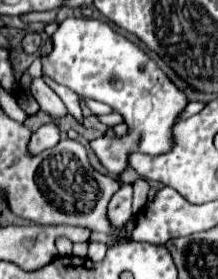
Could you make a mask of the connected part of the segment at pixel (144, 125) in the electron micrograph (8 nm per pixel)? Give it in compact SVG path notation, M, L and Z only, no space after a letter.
M81 17L65 19L55 35L51 35L51 43L53 49L41 57L43 75L73 89L81 97L111 105L125 117L125 123L131 129L131 133L121 139L105 137L91 141L93 153L109 173L119 175L125 169L131 151L159 155L171 149L171 127L175 125L179 111L185 109L187 97L137 45L113 31L107 23Z

